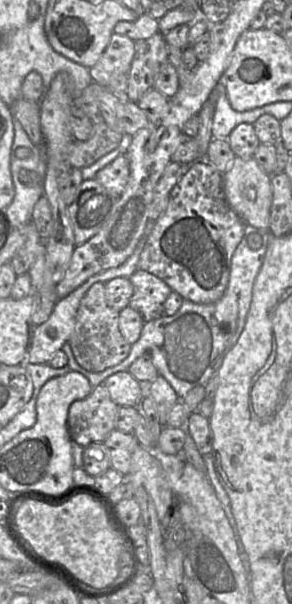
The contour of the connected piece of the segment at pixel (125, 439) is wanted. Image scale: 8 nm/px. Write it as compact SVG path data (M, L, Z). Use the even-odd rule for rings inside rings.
M114 429L103 441L103 444L109 449L111 468L122 475L128 475L133 452L138 446L138 442L132 433L124 433Z

